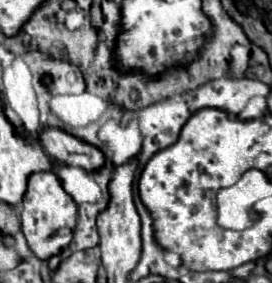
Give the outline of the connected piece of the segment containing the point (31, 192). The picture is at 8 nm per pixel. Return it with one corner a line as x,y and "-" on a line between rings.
33,172
27,182
21,214
21,230
33,254
41,260
49,260
51,256
59,254
67,244
71,244
75,222
77,222
77,204
63,190
59,178
53,172

